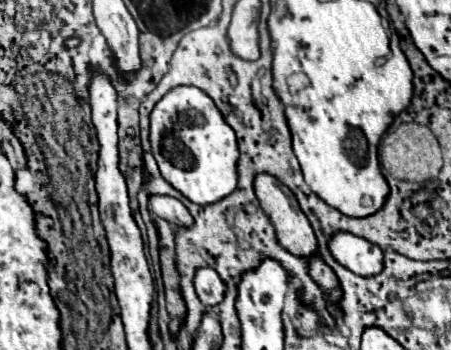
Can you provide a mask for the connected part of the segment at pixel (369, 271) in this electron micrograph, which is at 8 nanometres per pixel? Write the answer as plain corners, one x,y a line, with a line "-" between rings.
336,231
328,241
328,249
342,267
356,275
376,275
382,271
382,249
362,237

